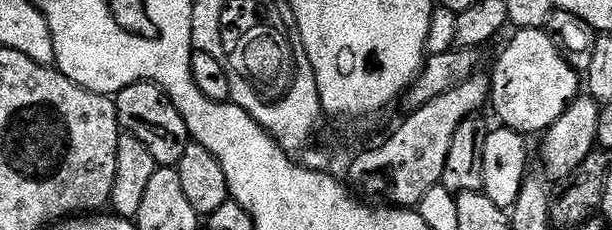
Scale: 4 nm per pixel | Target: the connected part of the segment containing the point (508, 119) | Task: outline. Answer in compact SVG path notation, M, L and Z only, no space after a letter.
M521 29L512 32L511 42L503 49L503 54L495 61L495 70L490 70L491 95L490 108L495 108L499 116L498 124L504 129L511 129L514 133L542 135L547 128L570 107L581 93L581 77L575 74L575 69L564 53L556 47L553 39L543 29Z

